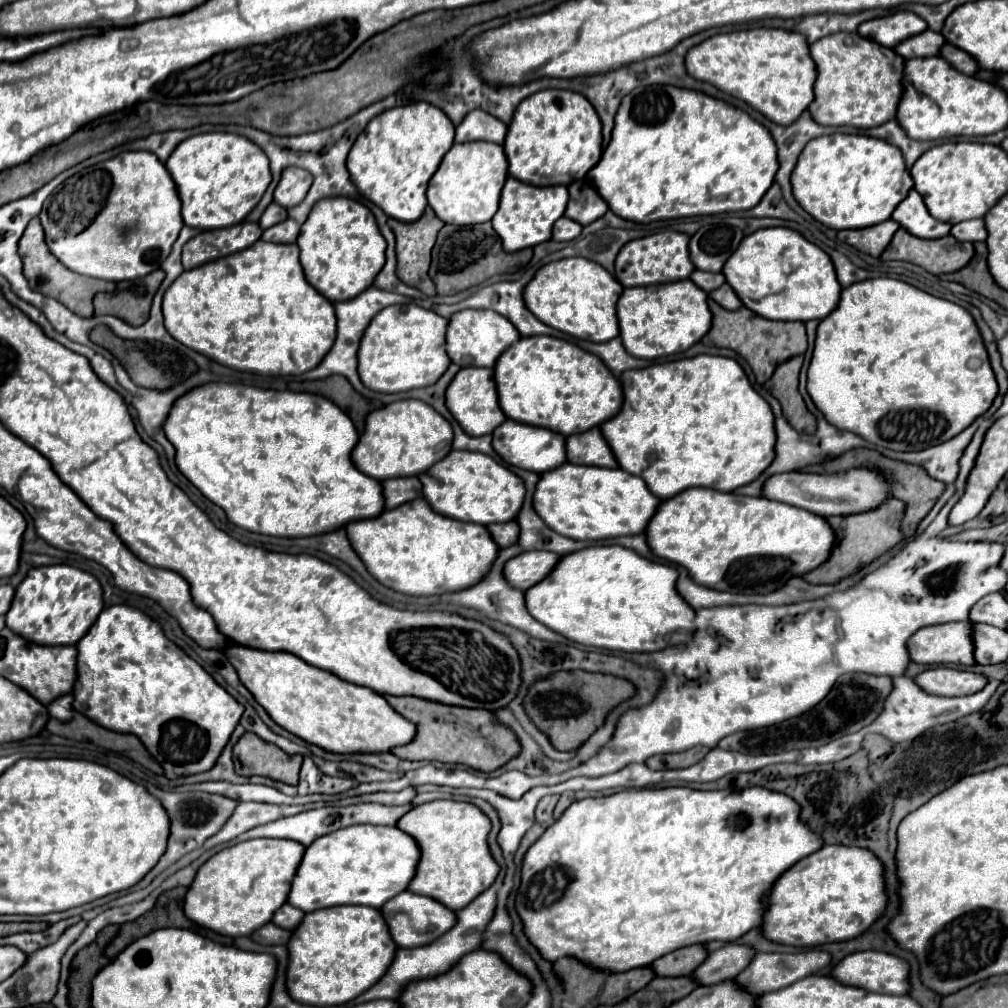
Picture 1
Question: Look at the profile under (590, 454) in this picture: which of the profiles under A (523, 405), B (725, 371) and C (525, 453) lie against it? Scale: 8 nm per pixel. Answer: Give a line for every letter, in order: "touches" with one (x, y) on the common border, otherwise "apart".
A: touches (582, 432)
B: touches (610, 446)
C: touches (566, 449)

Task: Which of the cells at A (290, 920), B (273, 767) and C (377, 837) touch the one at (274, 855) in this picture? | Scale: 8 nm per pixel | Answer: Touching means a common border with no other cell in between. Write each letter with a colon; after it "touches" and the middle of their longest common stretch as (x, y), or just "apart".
A: touches (277, 910)
B: apart
C: touches (295, 874)

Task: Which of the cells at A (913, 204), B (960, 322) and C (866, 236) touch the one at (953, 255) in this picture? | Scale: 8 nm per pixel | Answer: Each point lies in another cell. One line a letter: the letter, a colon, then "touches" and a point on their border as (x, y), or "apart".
A: touches (922, 238)
B: apart
C: touches (889, 241)

